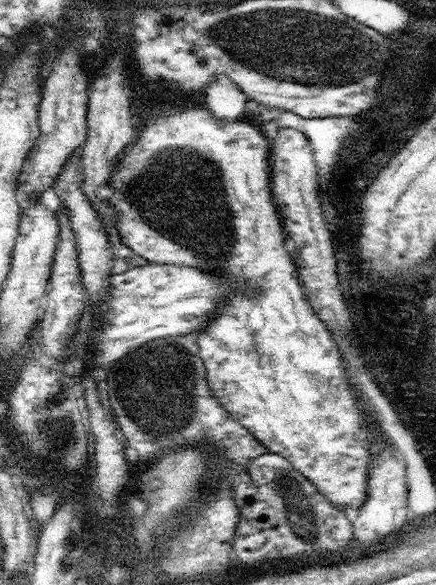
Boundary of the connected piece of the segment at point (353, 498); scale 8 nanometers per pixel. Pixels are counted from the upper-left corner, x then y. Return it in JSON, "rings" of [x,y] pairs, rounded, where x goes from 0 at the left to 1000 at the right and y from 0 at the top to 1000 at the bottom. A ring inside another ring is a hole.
{"rings":[[[470,179],[456,183],[406,183],[406,190],[374,190],[374,193],[356,193],[351,200],[337,203],[333,214],[319,217],[314,234],[305,238],[300,248],[287,251],[282,265],[268,275],[268,285],[259,292],[259,299],[250,303],[250,323],[259,323],[255,330],[255,350],[273,361],[273,374],[268,374],[268,398],[278,415],[300,426],[310,436],[328,439],[337,450],[351,446],[356,453],[411,453],[411,456],[456,456],[475,467],[493,467],[493,474],[502,474],[507,480],[521,480],[534,504],[521,504],[521,518],[493,535],[493,542],[470,556],[466,566],[456,566],[452,576],[452,590],[456,590],[456,610],[466,617],[470,638],[475,638],[475,658],[489,668],[493,682],[516,696],[516,706],[534,709],[580,747],[585,754],[594,754],[617,774],[635,774],[649,785],[658,785],[672,802],[681,809],[695,809],[695,815],[704,815],[704,822],[713,822],[732,843],[741,850],[750,850],[778,874],[791,874],[796,867],[823,870],[842,850],[842,795],[851,788],[851,781],[860,778],[856,768],[856,744],[851,733],[860,730],[860,720],[846,716],[842,703],[823,692],[819,682],[819,668],[814,662],[800,655],[796,644],[796,631],[787,624],[787,610],[778,607],[773,586],[764,583],[764,576],[755,573],[745,552],[736,549],[736,542],[727,538],[727,532],[718,532],[709,511],[695,508],[686,484],[672,474],[677,453],[663,439],[663,432],[649,422],[649,409],[654,409],[654,395],[644,388],[644,374],[635,364],[635,354],[626,347],[626,330],[622,330],[622,285],[617,285],[617,241],[603,227],[594,227],[580,214],[557,210],[557,207],[534,207],[534,210],[511,210],[498,207]],[[406,224],[420,227],[438,227],[438,238],[475,238],[479,241],[479,268],[456,268],[447,258],[433,255],[397,255],[397,251],[378,251],[378,255],[356,255],[356,244],[374,234],[388,234]]]}

